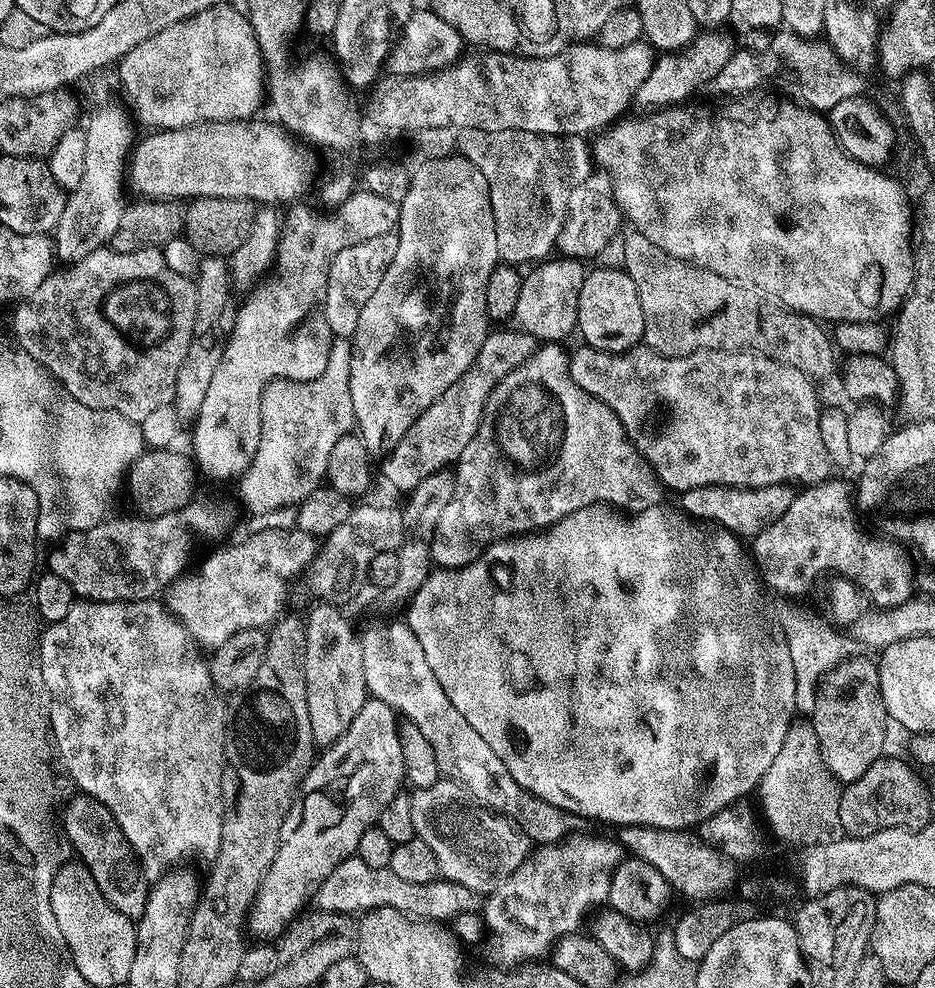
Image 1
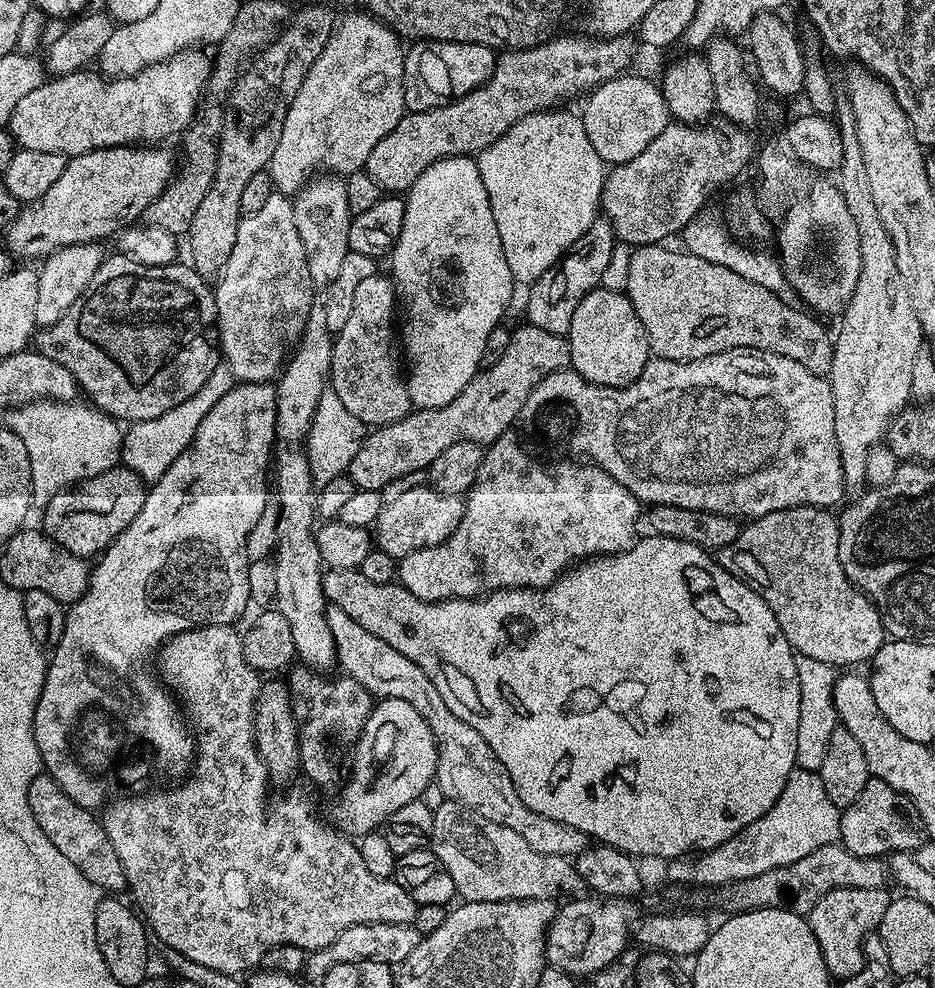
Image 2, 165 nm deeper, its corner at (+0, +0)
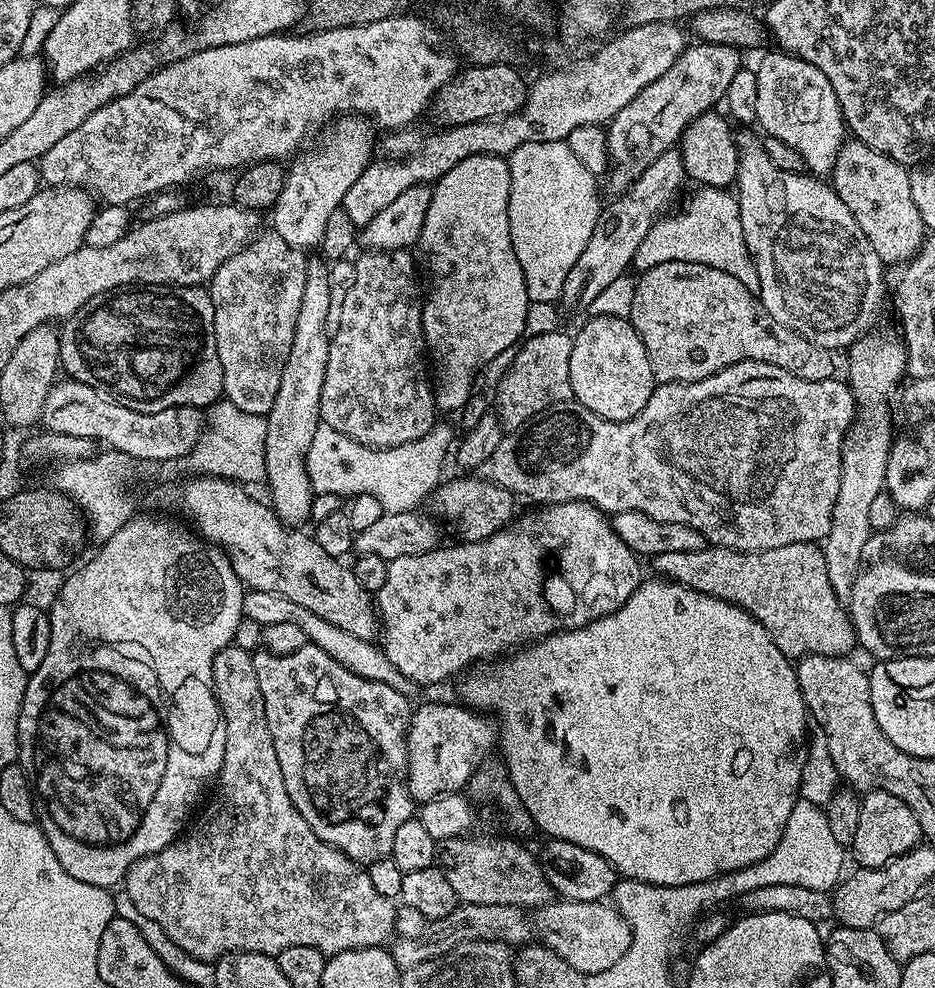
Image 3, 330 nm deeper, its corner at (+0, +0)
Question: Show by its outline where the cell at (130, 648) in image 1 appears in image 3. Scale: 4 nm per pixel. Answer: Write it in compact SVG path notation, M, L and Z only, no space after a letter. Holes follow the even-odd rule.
M229 646L222 649L214 658L212 667L212 689L216 692L220 710L224 713L226 722L226 754L222 758L218 783L215 785L216 793L213 794L212 801L208 805L207 803L203 805L204 813L197 818L196 825L194 825L194 820L191 827L173 844L167 844L162 850L128 867L128 872L122 881L123 891L130 894L130 902L138 906L141 914L146 914L146 918L154 918L154 922L158 922L158 926L162 926L162 930L166 930L170 939L178 942L178 946L182 946L182 950L186 950L188 954L194 954L194 958L203 960L215 962L228 952L257 952L274 958L282 950L286 950L286 946L314 946L322 950L325 956L330 957L337 956L339 952L346 950L375 948L383 945L395 933L394 918L397 905L390 898L378 894L378 890L374 890L367 871L361 865L346 858L346 854L342 854L334 846L322 842L322 838L318 838L318 834L314 834L314 830L306 826L306 818L298 814L294 802L290 802L290 794L286 794L286 782L282 778L282 766L278 766L278 754L274 754L270 726L266 726L266 706L262 702L260 676L254 674L252 652L249 649L236 647Z

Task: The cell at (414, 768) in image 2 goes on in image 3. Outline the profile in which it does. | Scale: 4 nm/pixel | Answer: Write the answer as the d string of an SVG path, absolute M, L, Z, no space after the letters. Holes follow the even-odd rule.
M455 703L456 704L424 704L421 708L417 707L412 713L412 721L408 723L408 789L412 792L413 801L425 802L427 800L434 800L438 799L440 796L445 796L448 793L459 793L461 790L467 789L468 781L472 779L474 773L477 771L478 765L476 765L476 763L478 763L491 748L495 749L497 747L497 725L493 723L485 713L479 710L473 710L463 703Z

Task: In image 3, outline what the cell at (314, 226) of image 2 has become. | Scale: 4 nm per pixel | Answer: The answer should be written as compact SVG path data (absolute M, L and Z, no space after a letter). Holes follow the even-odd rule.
M317 254L317 256L309 255L307 257L308 265L306 266L306 291L302 294L302 310L298 310L298 326L294 326L294 346L290 346L290 358L286 358L286 366L282 370L282 382L278 382L278 394L274 394L274 406L269 410L268 415L266 417L268 421L268 425L266 426L266 450L264 451L264 461L266 462L266 489L268 488L268 492L272 495L272 500L270 499L270 507L276 511L278 515L280 515L281 520L284 521L285 524L289 526L300 526L303 525L303 520L306 521L311 517L312 514L312 502L314 499L314 493L312 491L312 483L310 482L310 478L308 477L308 451L310 450L310 442L314 442L314 434L316 433L316 427L322 423L320 419L320 402L322 400L322 381L326 378L326 358L330 356L330 334L326 330L326 318L330 314L330 274L328 273L328 269L330 267L329 261L325 259L323 255Z

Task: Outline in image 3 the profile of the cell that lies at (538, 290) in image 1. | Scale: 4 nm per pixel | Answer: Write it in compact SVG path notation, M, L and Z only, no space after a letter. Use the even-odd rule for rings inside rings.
M675 147L668 148L621 194L609 199L601 207L598 226L594 226L594 234L590 234L590 242L586 242L586 250L574 262L566 286L562 290L560 300L572 308L587 309L598 294L602 294L605 286L610 286L614 278L625 275L633 267L635 251L643 238L649 233L657 220L665 213L664 207L676 196L676 191L686 184L684 163Z

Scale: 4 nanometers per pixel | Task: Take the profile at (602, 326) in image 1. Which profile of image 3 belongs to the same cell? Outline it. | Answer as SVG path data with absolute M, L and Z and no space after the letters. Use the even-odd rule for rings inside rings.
M593 316L572 336L570 350L570 390L572 399L577 400L586 410L598 414L598 418L610 422L626 422L634 418L650 402L650 394L657 382L650 370L650 358L642 338L634 330L631 319L622 316Z

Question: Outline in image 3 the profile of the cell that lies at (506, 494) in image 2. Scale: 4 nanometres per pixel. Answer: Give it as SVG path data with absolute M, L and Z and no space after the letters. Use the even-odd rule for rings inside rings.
M575 500L549 504L536 511L540 512L513 519L507 528L485 540L459 542L449 548L441 546L426 554L388 561L386 583L374 594L382 636L384 632L382 647L386 658L413 685L440 684L451 676L459 677L477 662L503 657L555 632L584 628L606 614L614 614L638 590L642 583L641 561L618 538L611 519L601 508Z

